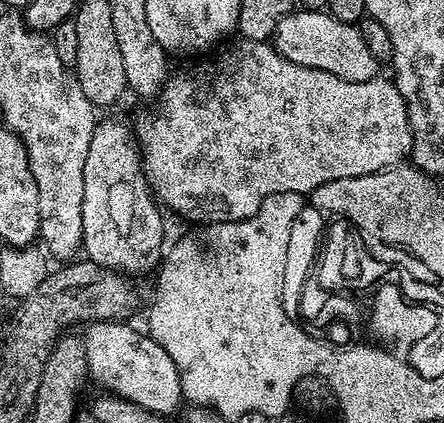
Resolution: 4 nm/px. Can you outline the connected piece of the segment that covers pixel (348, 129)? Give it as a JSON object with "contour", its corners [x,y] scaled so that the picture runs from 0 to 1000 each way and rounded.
{"contour":[[[547,92],[534,99],[516,125],[491,128],[480,139],[477,154],[450,154],[444,163],[419,165],[417,173],[390,170],[358,213],[360,258],[347,260],[345,267],[324,267],[302,286],[302,322],[324,392],[324,418],[333,426],[333,442],[354,478],[372,496],[390,494],[405,513],[426,513],[432,522],[468,522],[466,527],[563,518],[586,496],[595,473],[615,466],[619,456],[689,461],[745,428],[881,400],[883,392],[903,388],[926,364],[928,312],[923,281],[914,272],[914,243],[881,189],[863,191],[863,180],[849,177],[836,182],[831,191],[775,191],[761,177],[743,177],[743,168],[653,149],[653,139],[644,139],[622,118],[619,104]]]}

